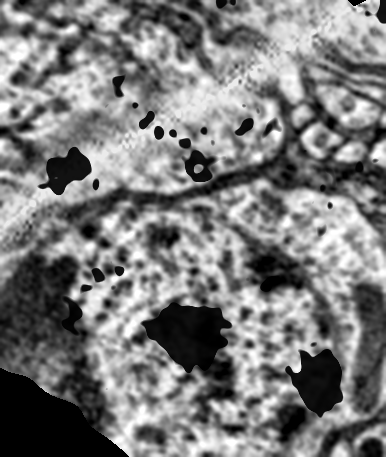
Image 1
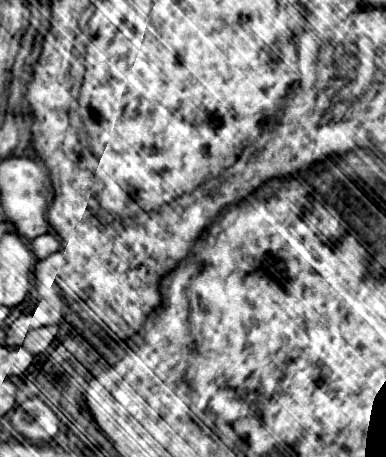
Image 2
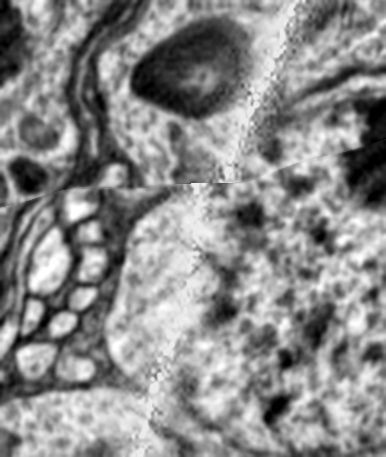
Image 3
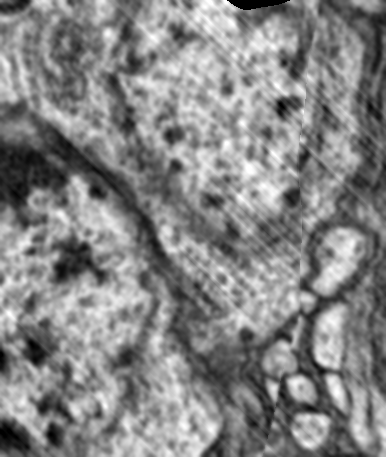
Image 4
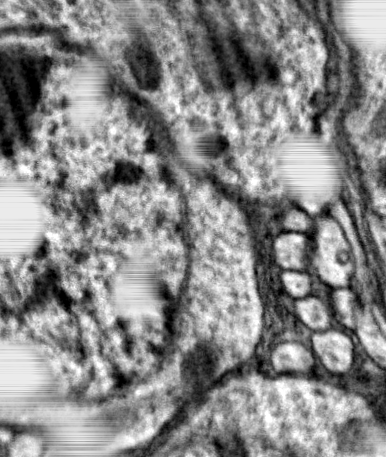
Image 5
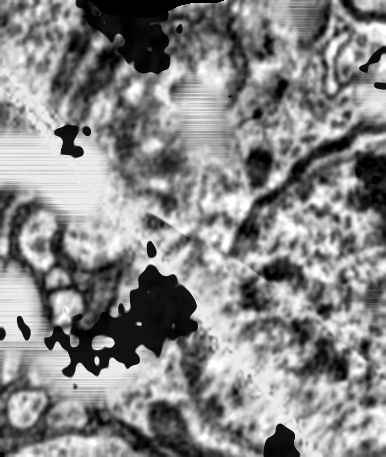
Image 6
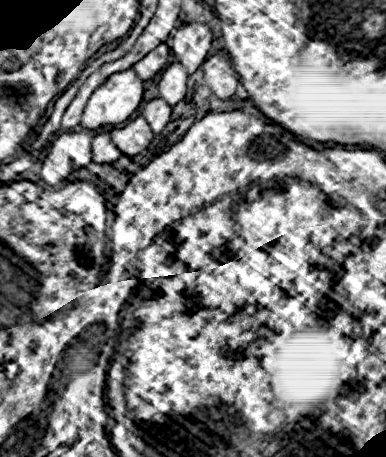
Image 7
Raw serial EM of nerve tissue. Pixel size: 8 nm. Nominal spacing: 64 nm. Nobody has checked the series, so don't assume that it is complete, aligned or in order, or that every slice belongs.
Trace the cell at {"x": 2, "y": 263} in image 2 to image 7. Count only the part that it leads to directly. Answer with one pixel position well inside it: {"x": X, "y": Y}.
{"x": 112, "y": 103}

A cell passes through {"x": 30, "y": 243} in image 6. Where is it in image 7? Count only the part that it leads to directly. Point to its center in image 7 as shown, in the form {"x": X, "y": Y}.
{"x": 67, "y": 153}

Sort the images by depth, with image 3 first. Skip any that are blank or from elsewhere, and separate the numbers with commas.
3, 7, 5, 6, 1, 4, 2

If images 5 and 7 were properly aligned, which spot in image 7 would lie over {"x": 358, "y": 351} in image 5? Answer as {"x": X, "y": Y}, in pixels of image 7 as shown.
{"x": 180, "y": 23}

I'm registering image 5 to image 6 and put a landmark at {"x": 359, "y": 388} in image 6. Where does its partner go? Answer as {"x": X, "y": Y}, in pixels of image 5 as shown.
{"x": 12, "y": 318}

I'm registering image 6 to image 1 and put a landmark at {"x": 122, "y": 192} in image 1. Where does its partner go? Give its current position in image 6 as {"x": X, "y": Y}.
{"x": 257, "y": 209}

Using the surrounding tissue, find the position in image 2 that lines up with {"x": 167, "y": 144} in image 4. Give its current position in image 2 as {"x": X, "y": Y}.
{"x": 219, "y": 131}

